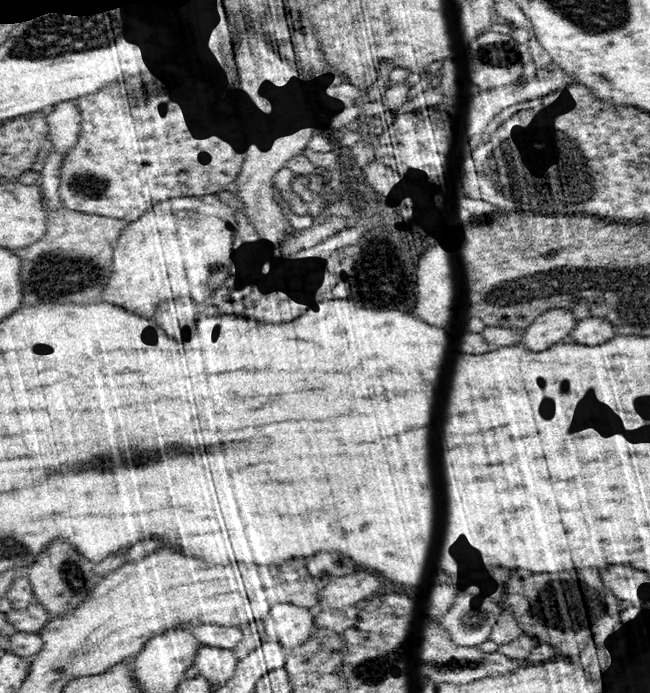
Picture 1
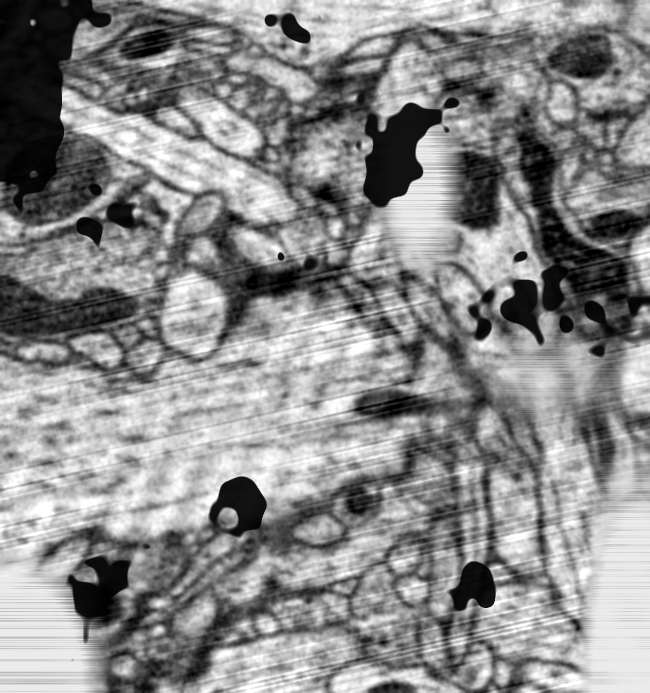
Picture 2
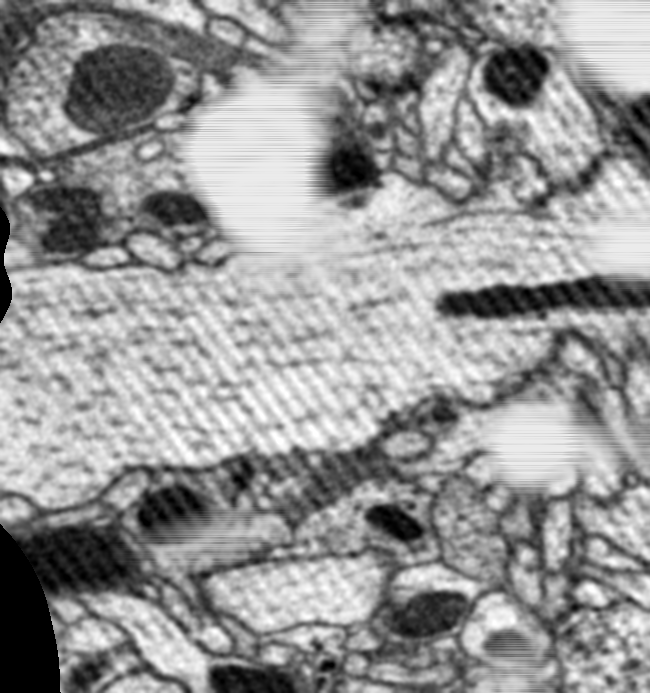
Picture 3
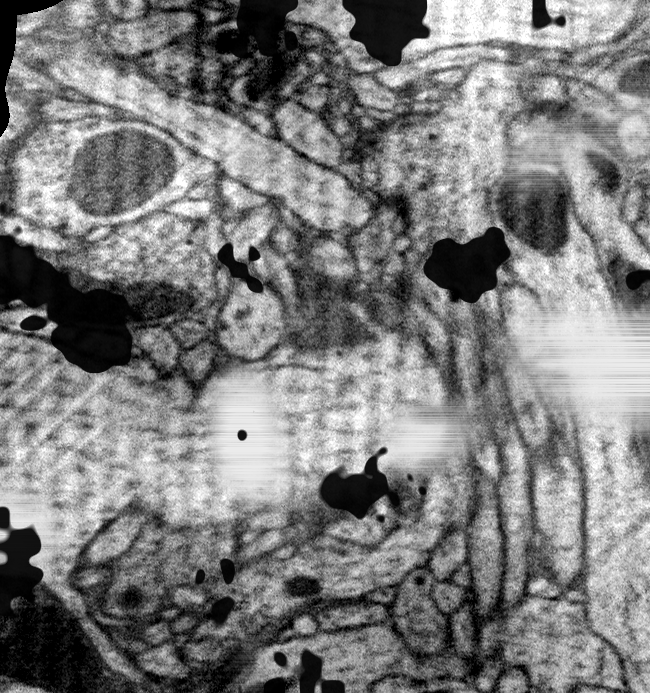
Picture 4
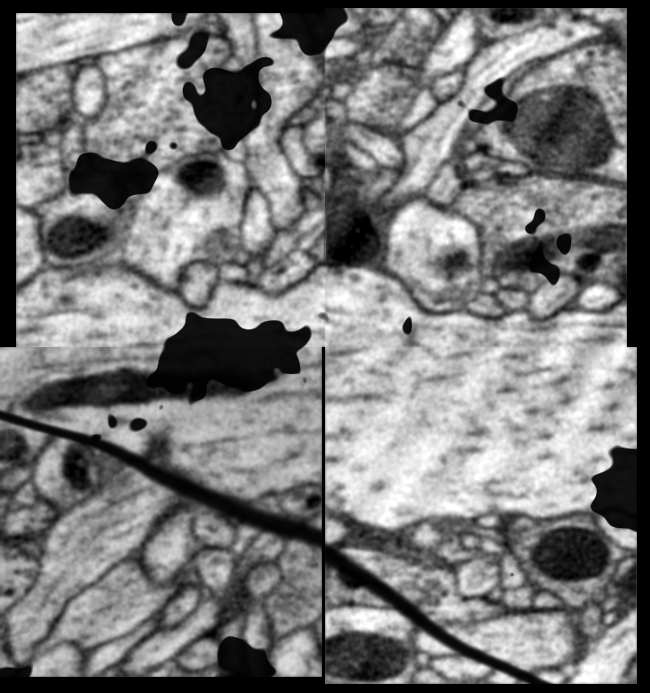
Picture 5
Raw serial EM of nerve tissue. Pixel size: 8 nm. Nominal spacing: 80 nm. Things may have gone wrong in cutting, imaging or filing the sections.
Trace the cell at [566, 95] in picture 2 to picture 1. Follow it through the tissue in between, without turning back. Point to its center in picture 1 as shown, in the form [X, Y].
[65, 122]

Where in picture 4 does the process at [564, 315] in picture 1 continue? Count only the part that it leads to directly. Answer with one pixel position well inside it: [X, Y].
[158, 344]

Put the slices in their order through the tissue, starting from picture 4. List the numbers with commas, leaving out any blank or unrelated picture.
4, 2, 3, 5, 1

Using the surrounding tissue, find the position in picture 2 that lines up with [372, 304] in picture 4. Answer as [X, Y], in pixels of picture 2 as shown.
[313, 297]

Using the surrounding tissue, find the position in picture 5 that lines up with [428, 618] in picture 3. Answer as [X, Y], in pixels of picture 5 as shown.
[348, 661]

